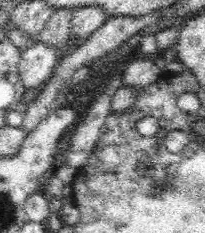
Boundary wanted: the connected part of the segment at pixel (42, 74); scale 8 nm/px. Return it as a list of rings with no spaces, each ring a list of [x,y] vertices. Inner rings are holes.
[[[69,32],[69,38],[61,48],[39,42],[23,50],[18,69],[26,88],[43,86],[52,76],[60,58],[77,48],[82,42],[77,35]]]

